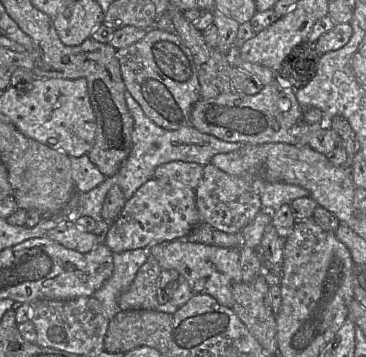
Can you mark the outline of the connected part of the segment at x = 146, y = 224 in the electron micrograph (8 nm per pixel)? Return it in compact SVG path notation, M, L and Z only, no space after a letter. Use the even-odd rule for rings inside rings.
M152 178L126 201L118 218L110 225L103 243L113 253L148 249L160 242L185 238L200 222L195 189L173 178Z

